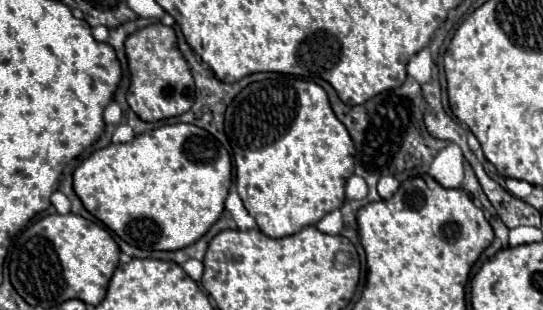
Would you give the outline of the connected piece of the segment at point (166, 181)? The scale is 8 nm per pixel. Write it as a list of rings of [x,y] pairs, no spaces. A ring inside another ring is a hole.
[[[126,110],[124,112],[128,116],[131,122],[128,127],[134,131],[134,139],[128,141],[128,143],[111,143],[104,149],[98,149],[96,153],[92,153],[90,157],[86,157],[74,171],[74,193],[80,197],[82,205],[86,207],[88,213],[92,213],[96,219],[100,219],[108,229],[112,229],[120,239],[124,239],[128,245],[134,245],[134,247],[140,247],[140,249],[150,249],[150,251],[176,251],[176,249],[182,249],[182,247],[188,247],[192,243],[196,243],[216,221],[218,217],[222,215],[224,211],[224,199],[230,191],[232,185],[232,161],[231,156],[228,155],[228,151],[218,143],[218,139],[214,139],[208,131],[196,127],[196,125],[186,125],[186,123],[176,123],[176,125],[162,125],[154,127],[154,123],[148,125],[132,111]]]

